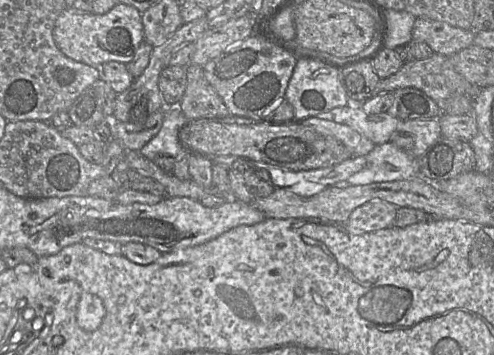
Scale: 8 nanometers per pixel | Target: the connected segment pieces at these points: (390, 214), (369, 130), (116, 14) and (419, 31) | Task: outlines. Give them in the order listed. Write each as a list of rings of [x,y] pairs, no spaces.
[[[374,200],[357,207],[346,225],[355,232],[375,232],[390,227],[396,218],[398,206],[385,200]]]
[[[355,102],[355,107],[348,105],[336,107],[316,117],[345,124],[371,140],[375,145],[389,142],[391,134],[400,121],[387,112],[367,114],[361,108],[360,102]]]
[[[116,4],[105,14],[93,14],[66,7],[57,17],[53,27],[53,40],[68,58],[99,68],[106,62],[127,64],[144,40],[142,13],[127,4]]]
[[[419,17],[412,28],[412,40],[426,43],[435,54],[451,56],[473,45],[476,33],[472,29],[464,30],[445,22]]]

